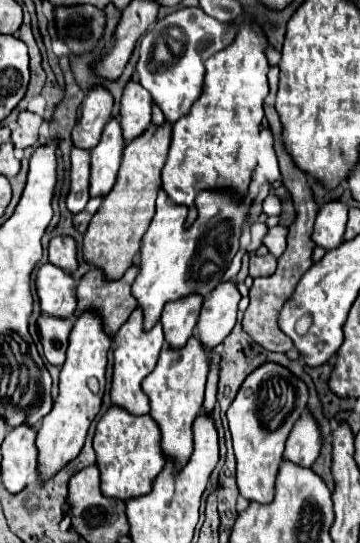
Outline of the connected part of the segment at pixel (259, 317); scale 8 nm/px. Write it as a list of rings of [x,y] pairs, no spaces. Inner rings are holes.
[[[270,67],[270,73],[268,73],[268,81],[270,81],[270,93],[264,101],[264,113],[266,113],[266,119],[272,127],[272,133],[274,133],[274,139],[276,139],[276,155],[278,155],[278,161],[280,161],[280,173],[282,173],[282,181],[286,185],[286,189],[290,191],[292,199],[294,199],[294,207],[296,207],[296,221],[290,225],[290,231],[288,231],[288,247],[286,251],[278,257],[278,269],[272,277],[266,277],[266,279],[254,279],[252,287],[250,287],[250,305],[248,309],[244,311],[244,319],[242,319],[242,327],[244,331],[260,345],[264,347],[266,351],[278,351],[278,353],[286,353],[292,349],[292,341],[278,329],[276,325],[276,317],[278,317],[278,311],[280,307],[286,303],[286,299],[290,297],[290,293],[294,291],[294,287],[298,285],[300,277],[312,267],[312,251],[316,247],[316,243],[312,241],[312,227],[314,227],[314,219],[318,215],[318,205],[314,203],[312,199],[312,191],[310,191],[310,183],[308,183],[308,177],[304,173],[298,173],[298,169],[294,167],[292,159],[288,157],[288,153],[284,153],[282,145],[280,145],[280,119],[278,119],[278,113],[274,109],[274,99],[276,99],[276,91],[278,91],[278,67]]]

